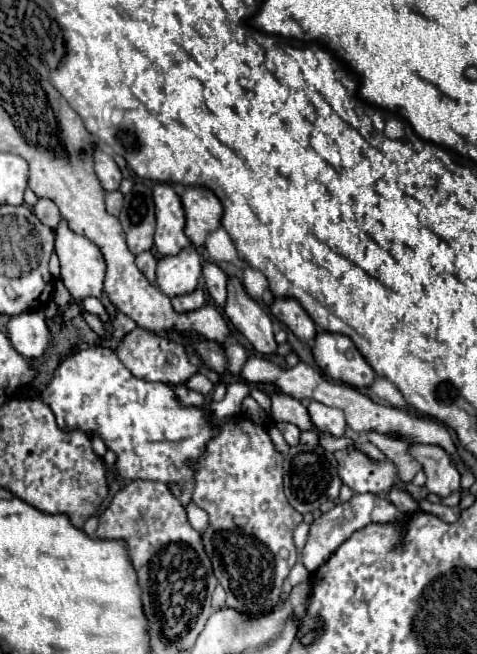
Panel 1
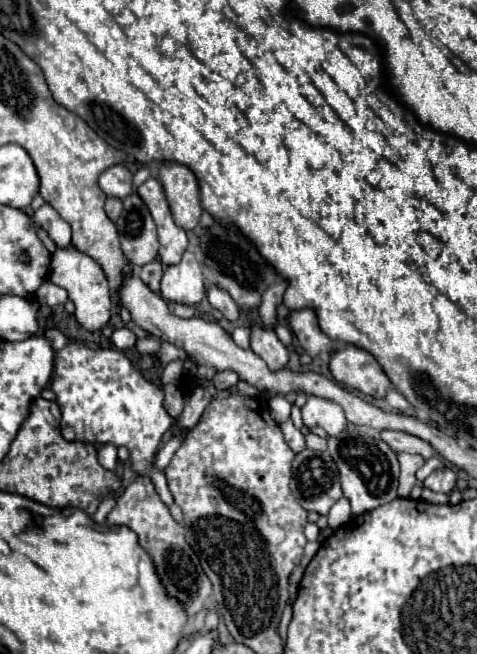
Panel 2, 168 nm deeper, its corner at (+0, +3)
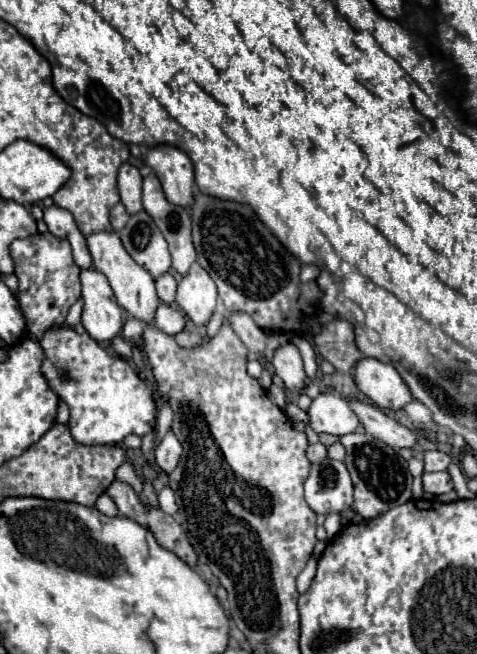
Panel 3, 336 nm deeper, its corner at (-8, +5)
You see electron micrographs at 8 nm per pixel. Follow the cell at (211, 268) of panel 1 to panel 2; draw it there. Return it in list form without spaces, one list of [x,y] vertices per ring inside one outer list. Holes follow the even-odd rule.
[[[211,284],[207,288],[207,298],[211,302],[213,308],[217,308],[219,312],[223,312],[223,316],[229,320],[229,322],[237,322],[239,320],[239,308],[237,304],[233,302],[233,298],[229,298],[229,294],[221,288],[217,288],[215,284]]]

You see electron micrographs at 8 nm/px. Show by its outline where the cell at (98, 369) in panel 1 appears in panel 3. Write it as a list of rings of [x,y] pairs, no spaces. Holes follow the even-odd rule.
[[[59,326],[51,328],[43,334],[41,346],[45,350],[45,360],[41,372],[47,376],[51,388],[57,392],[61,400],[67,402],[69,406],[69,426],[71,434],[79,444],[121,444],[125,436],[137,434],[145,436],[153,432],[155,418],[157,418],[157,398],[155,398],[155,388],[149,380],[143,380],[137,372],[137,368],[117,356],[109,354],[105,348],[101,348],[87,332],[77,334],[73,328]]]

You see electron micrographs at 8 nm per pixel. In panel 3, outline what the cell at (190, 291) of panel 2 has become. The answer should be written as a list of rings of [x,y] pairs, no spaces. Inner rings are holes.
[[[193,262],[189,272],[181,278],[177,284],[177,296],[175,302],[185,310],[189,320],[193,324],[207,324],[217,300],[217,286],[213,284],[211,276],[199,266],[199,262]]]

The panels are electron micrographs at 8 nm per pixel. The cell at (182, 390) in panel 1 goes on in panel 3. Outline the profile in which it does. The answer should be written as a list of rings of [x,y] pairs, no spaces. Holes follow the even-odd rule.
[[[165,402],[165,404],[161,406],[161,410],[159,410],[159,416],[157,416],[157,428],[155,428],[155,432],[157,432],[157,442],[159,442],[161,436],[165,436],[165,432],[171,428],[171,422],[173,422],[173,410],[171,410],[171,406]]]

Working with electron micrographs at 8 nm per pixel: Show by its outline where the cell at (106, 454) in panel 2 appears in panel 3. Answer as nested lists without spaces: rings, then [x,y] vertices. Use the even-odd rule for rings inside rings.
[[[125,462],[125,464],[121,464],[121,466],[117,468],[115,478],[121,480],[121,482],[131,484],[131,486],[135,488],[135,492],[141,492],[141,480],[137,478],[137,474],[135,474],[135,470],[133,470],[133,466],[131,466],[129,462]]]

